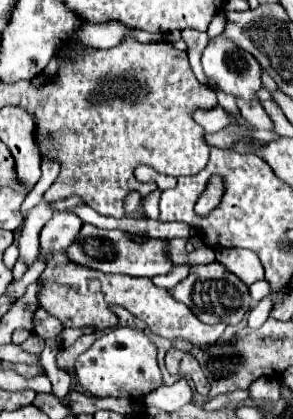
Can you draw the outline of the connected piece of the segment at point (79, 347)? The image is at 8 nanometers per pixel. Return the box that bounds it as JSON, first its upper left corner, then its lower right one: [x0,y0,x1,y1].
[58,335,94,371]

